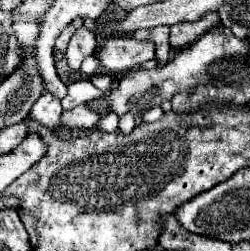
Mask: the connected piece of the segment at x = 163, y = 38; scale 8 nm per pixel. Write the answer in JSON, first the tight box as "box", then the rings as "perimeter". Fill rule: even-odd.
{"box":[135,27,169,65],"perimeter":[[[155,27],[147,31],[135,31],[135,39],[153,41],[155,43],[155,59],[157,65],[167,65],[169,61],[169,27]]]}

